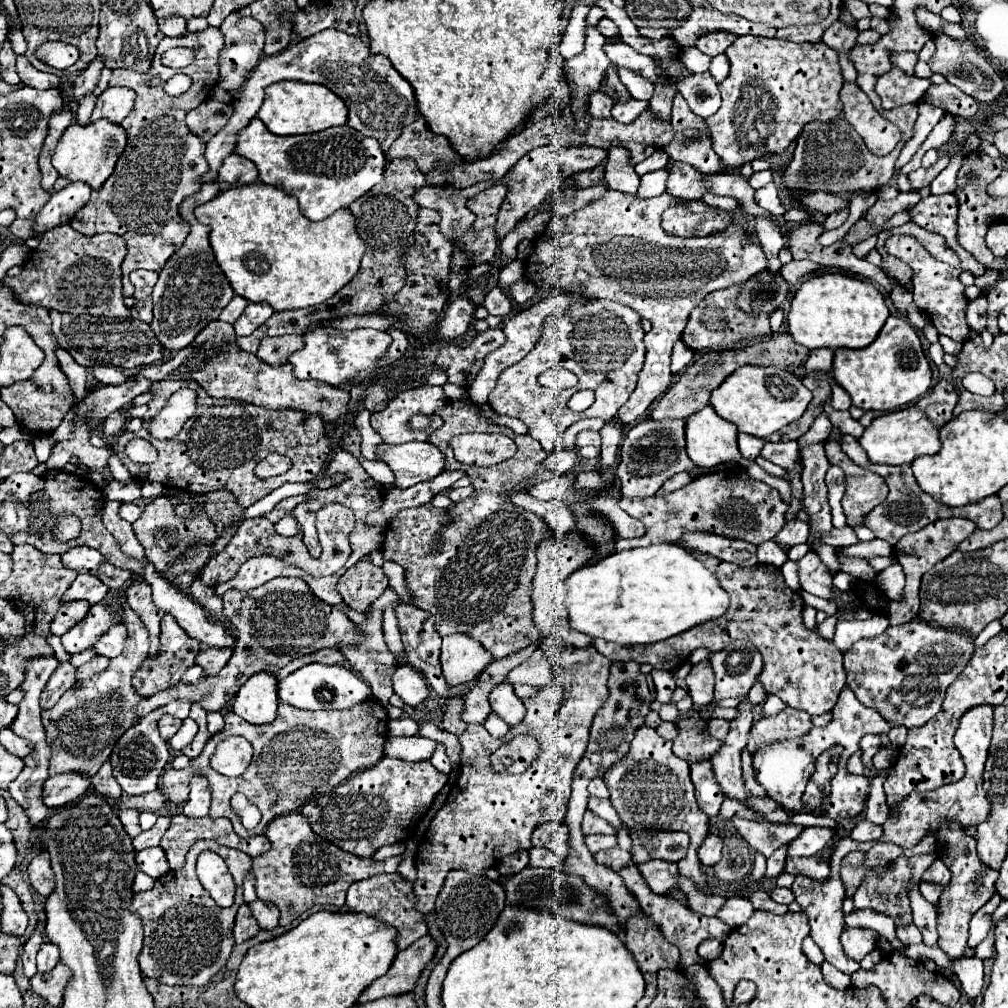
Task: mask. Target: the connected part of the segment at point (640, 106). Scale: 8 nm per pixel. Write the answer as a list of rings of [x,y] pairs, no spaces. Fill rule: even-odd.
[[[628,101],[628,103],[616,103],[614,109],[612,109],[612,117],[618,121],[618,123],[630,123],[634,121],[644,109],[646,109],[646,101]]]

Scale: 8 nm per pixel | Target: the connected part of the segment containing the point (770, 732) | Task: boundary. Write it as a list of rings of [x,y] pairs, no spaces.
[[[786,707],[778,715],[762,717],[760,721],[754,723],[746,749],[750,753],[756,753],[758,749],[764,749],[766,745],[770,745],[774,741],[804,737],[810,729],[812,729],[812,719],[808,713]]]

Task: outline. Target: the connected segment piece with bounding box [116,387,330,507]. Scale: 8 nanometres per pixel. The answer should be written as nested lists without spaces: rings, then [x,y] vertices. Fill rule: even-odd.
[[[202,387],[194,389],[198,393],[196,413],[186,421],[180,433],[172,439],[160,441],[148,433],[146,427],[134,433],[122,433],[118,437],[116,455],[126,465],[136,481],[158,481],[170,489],[182,489],[192,493],[208,493],[220,487],[230,489],[242,507],[250,507],[272,489],[294,483],[294,481],[314,481],[330,457],[330,439],[324,433],[324,421],[320,415],[308,415],[298,409],[262,409],[236,399],[214,401],[206,395]],[[144,437],[152,441],[158,449],[158,461],[150,465],[134,463],[124,453],[130,439]],[[268,453],[294,455],[292,469],[278,479],[258,479],[254,475],[256,463],[260,463]]]

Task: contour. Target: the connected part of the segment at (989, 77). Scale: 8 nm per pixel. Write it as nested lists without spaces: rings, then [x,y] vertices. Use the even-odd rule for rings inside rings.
[[[938,35],[934,41],[936,41],[936,53],[934,53],[932,61],[928,61],[928,65],[932,67],[934,73],[942,73],[952,85],[962,89],[966,95],[974,97],[976,101],[994,101],[1002,93],[1002,89],[1004,89],[1002,75],[974,47],[974,43],[970,43],[970,41],[964,41],[964,43],[954,41],[952,37],[946,37],[946,35]]]

